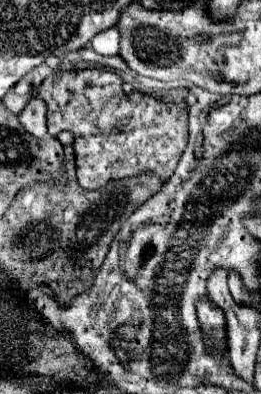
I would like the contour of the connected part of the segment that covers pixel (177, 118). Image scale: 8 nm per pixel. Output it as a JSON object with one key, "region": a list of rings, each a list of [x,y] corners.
{"region":[[[63,71],[55,81],[61,83],[55,83],[53,91],[61,91],[61,95],[43,97],[47,103],[47,131],[53,137],[69,131],[79,141],[75,163],[83,189],[95,191],[109,181],[139,177],[139,173],[169,181],[187,143],[189,113],[185,103],[163,103],[159,97],[141,91],[127,95],[121,87],[123,81],[113,71]]]}

